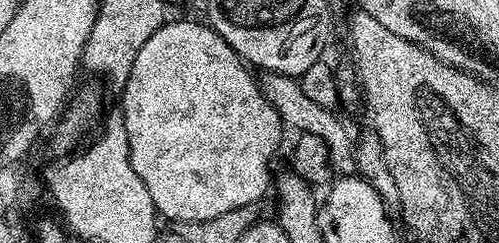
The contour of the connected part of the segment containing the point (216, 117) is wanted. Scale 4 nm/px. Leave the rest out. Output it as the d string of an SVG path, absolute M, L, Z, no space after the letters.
M166 20L164 25L143 43L139 55L135 55L135 63L131 67L131 75L123 86L125 93L121 97L119 112L125 121L127 131L127 143L129 144L129 162L135 167L135 175L143 179L143 187L151 191L151 199L155 203L158 214L162 218L170 217L173 223L178 221L198 221L199 219L215 219L215 215L223 215L223 211L235 211L235 207L247 207L257 205L260 197L265 192L270 192L271 177L269 181L269 164L281 145L281 131L283 124L277 109L267 101L258 85L258 78L246 62L239 56L227 42L215 32L208 24L200 25L197 21L173 21Z

